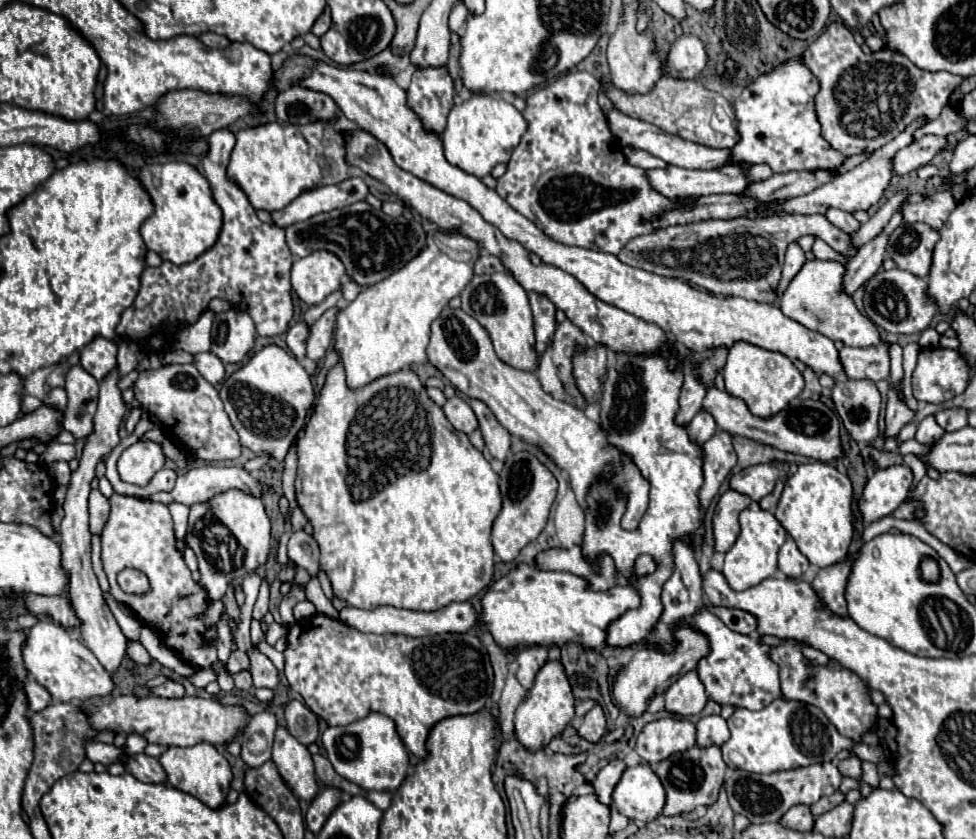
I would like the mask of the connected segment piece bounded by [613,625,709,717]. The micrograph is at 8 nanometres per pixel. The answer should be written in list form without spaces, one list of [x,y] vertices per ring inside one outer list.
[[[681,625],[675,633],[679,645],[675,651],[655,651],[651,647],[637,647],[631,661],[621,667],[621,671],[613,679],[613,701],[615,705],[627,715],[627,717],[639,717],[647,711],[651,699],[659,693],[665,693],[673,681],[677,681],[681,675],[693,671],[697,667],[697,661],[709,653],[709,643],[703,633],[693,629],[691,625]]]

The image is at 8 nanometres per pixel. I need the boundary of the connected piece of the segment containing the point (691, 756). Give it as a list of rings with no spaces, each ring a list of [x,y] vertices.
[[[691,747],[683,753],[677,753],[677,755],[671,755],[669,759],[661,761],[657,767],[655,767],[655,773],[657,777],[661,779],[665,791],[667,791],[667,801],[665,801],[665,807],[663,807],[663,815],[665,817],[673,817],[673,815],[683,815],[683,813],[689,813],[693,809],[697,809],[699,805],[713,805],[717,801],[717,795],[719,795],[719,789],[723,785],[723,775],[725,775],[725,761],[721,757],[721,749],[719,747],[707,747],[707,749],[701,749],[701,747]]]

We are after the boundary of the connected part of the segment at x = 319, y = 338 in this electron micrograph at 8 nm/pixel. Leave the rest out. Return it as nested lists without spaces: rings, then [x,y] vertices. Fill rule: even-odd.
[[[339,307],[327,309],[313,325],[311,325],[311,337],[307,341],[307,357],[311,361],[321,361],[325,351],[331,347],[333,341],[333,327],[335,317],[339,313]]]

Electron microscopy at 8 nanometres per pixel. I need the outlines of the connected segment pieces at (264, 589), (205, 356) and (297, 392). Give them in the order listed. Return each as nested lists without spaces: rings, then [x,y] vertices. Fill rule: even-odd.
[[[263,579],[261,589],[259,589],[259,597],[257,597],[257,603],[253,609],[253,617],[261,619],[267,613],[267,605],[269,605],[269,583],[267,583],[267,579]]]
[[[209,351],[207,353],[197,353],[193,365],[211,385],[217,385],[219,381],[223,381],[223,375],[225,375],[223,363],[221,363],[219,357],[213,357],[213,353],[209,353]]]
[[[267,345],[257,351],[247,365],[223,381],[219,397],[243,447],[253,453],[269,453],[277,461],[285,461],[285,453],[299,433],[307,409],[315,401],[315,391],[311,375],[291,353],[277,345]]]

